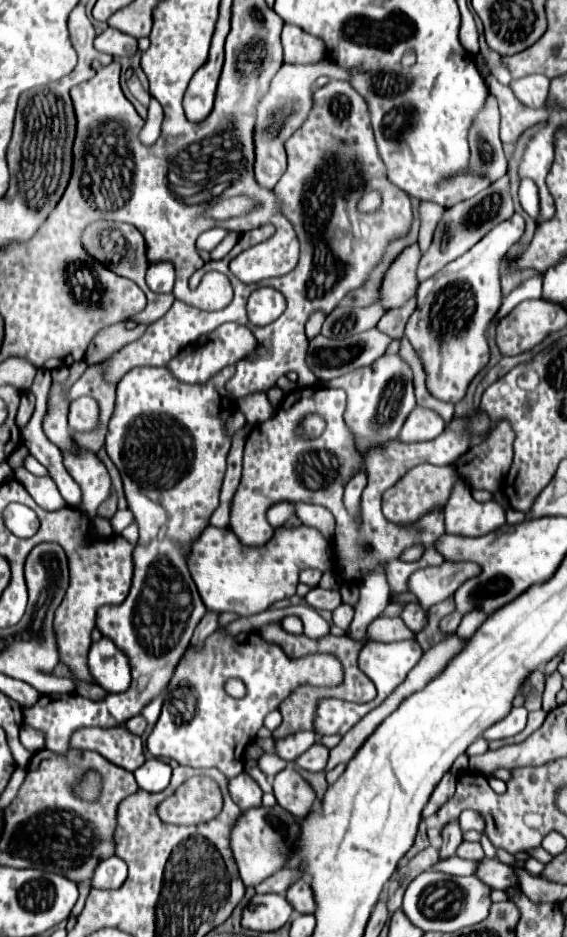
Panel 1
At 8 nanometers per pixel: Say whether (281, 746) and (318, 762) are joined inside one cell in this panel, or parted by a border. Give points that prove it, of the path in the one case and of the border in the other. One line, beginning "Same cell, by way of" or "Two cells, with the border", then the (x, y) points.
Two cells, with the border (294, 764), (300, 755), (303, 755), (314, 743), (319, 741)

